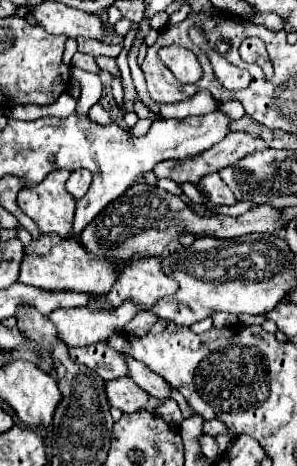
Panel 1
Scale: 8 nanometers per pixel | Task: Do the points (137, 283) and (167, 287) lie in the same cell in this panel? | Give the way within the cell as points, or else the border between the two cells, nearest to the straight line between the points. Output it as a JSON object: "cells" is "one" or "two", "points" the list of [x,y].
{"cells":"one","points":[[141,281]]}

